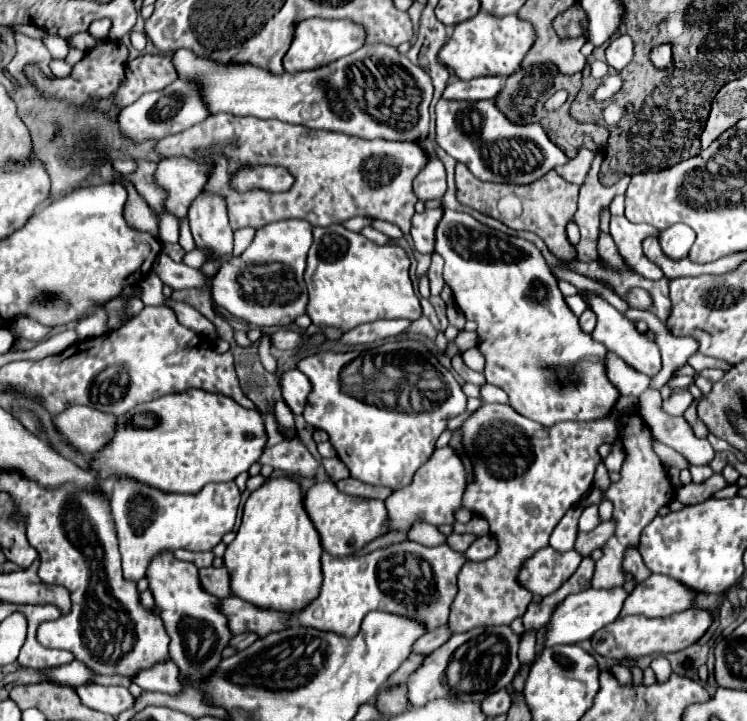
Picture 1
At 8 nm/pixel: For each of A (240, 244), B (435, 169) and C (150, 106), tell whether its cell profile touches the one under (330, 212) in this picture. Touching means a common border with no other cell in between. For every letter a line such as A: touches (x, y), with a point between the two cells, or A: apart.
A: touches (243, 227)
B: touches (415, 177)
C: touches (185, 129)

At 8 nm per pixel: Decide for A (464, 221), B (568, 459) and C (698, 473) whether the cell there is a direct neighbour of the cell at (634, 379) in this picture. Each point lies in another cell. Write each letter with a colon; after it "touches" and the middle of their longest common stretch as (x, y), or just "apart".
A: touches (609, 377)
B: apart
C: apart

